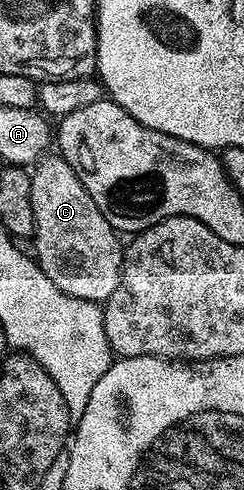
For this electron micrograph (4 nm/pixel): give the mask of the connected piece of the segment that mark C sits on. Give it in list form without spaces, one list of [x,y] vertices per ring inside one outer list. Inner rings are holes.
[[[51,152],[39,159],[30,171],[31,195],[33,196],[33,220],[35,221],[36,256],[35,261],[69,296],[86,302],[106,304],[109,296],[117,289],[123,271],[123,256],[125,253],[124,243],[119,243],[120,235],[105,220],[101,208],[93,204],[93,196],[81,184],[79,174],[58,153]]]

